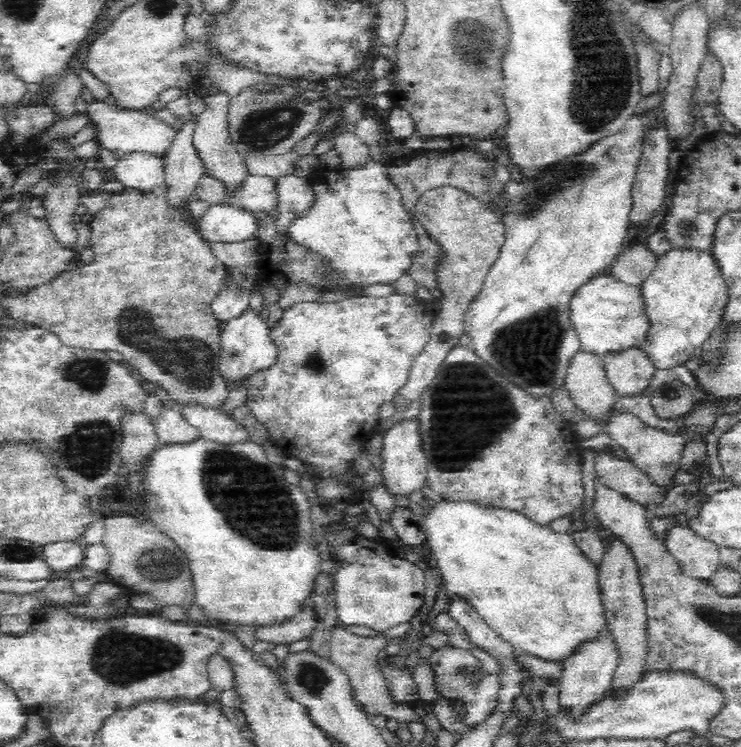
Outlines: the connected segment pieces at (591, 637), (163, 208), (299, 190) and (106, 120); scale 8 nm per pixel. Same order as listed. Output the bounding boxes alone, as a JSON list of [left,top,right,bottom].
[[425,501,610,665],[2,183,227,411],[276,177,317,232],[84,100,177,157]]

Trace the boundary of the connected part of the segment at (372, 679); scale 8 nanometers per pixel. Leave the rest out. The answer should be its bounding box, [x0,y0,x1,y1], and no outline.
[329,627,422,724]

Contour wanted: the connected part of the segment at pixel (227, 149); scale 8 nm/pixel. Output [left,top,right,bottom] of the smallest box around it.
[192,93,252,212]

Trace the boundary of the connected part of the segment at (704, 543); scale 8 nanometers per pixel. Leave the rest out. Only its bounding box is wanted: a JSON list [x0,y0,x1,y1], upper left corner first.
[663,525,722,580]

